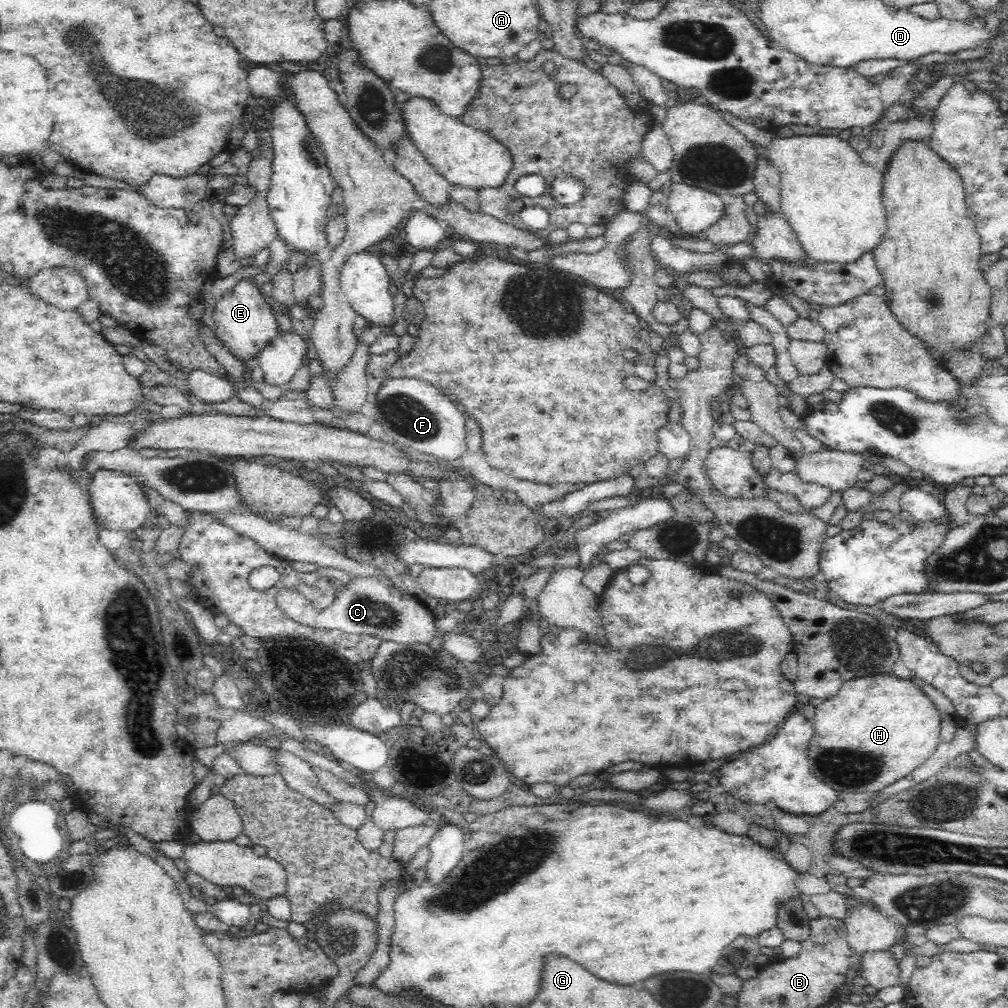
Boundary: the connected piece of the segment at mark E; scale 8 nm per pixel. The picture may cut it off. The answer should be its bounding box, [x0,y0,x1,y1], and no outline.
[214,276,279,364]

